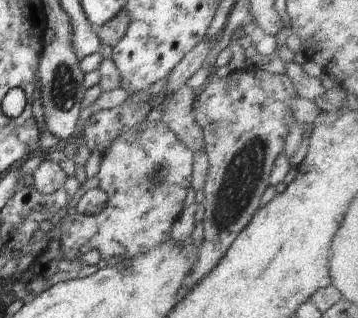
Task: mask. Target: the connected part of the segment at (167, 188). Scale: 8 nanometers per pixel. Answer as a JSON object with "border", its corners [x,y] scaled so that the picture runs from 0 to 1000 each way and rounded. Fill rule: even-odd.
{"border":[[[397,381],[369,409],[341,415],[282,491],[279,531],[263,560],[243,563],[223,582],[218,604],[204,616],[201,638],[187,651],[179,701],[159,726],[168,758],[168,799],[179,818],[226,818],[226,805],[251,786],[268,786],[279,811],[299,818],[313,805],[391,805],[447,767],[475,761],[480,704],[492,698],[497,673],[514,654],[514,626],[534,585],[539,478],[453,384]],[[279,594],[302,613],[291,660],[279,673],[235,676],[212,660],[212,638],[246,597]]]}

